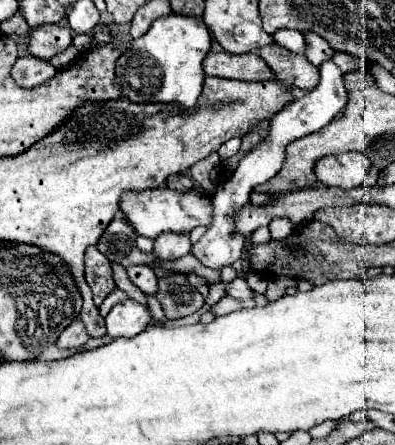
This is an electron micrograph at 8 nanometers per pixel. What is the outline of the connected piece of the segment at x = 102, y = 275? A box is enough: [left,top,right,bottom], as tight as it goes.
[85,246,115,306]

